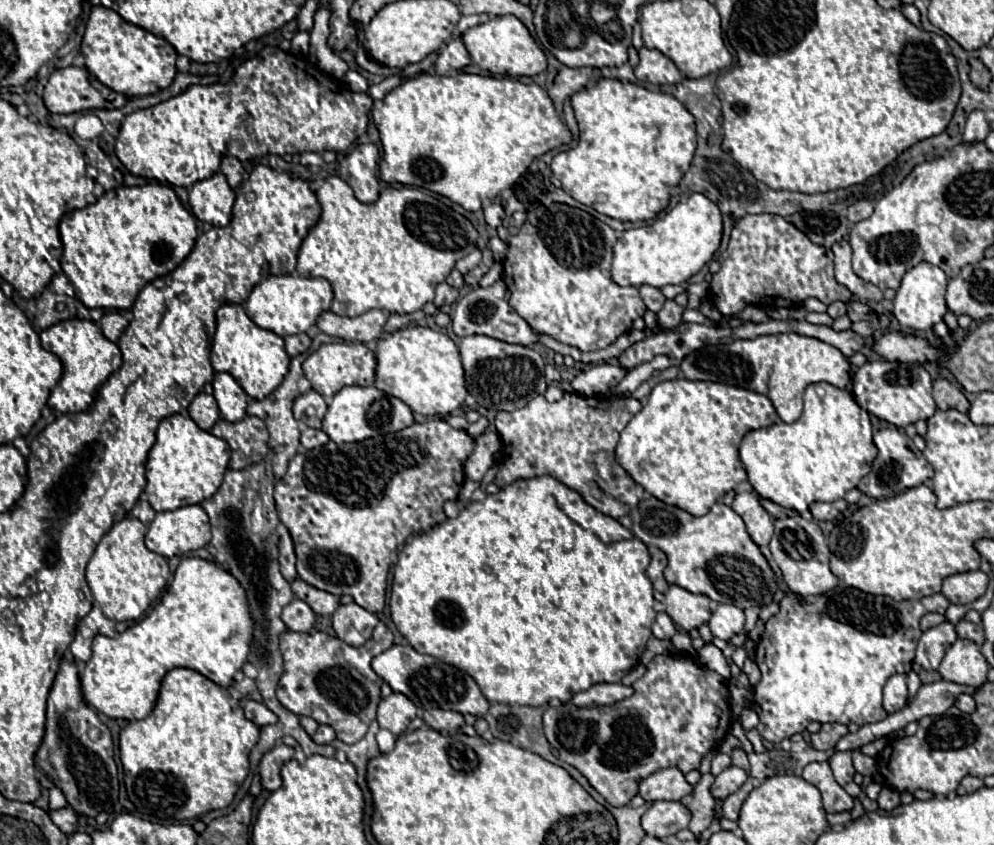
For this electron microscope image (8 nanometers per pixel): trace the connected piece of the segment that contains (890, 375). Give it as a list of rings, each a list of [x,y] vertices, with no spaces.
[[[873,361],[865,363],[853,375],[853,397],[861,409],[871,415],[895,425],[907,427],[919,419],[927,421],[935,413],[935,401],[931,397],[933,379],[919,363],[899,363],[899,361]]]

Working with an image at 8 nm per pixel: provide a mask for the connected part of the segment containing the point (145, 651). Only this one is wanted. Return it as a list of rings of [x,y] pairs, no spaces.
[[[185,557],[173,573],[173,581],[159,599],[159,603],[133,627],[117,633],[115,637],[95,635],[93,639],[93,655],[83,667],[83,677],[79,675],[81,693],[89,707],[109,719],[145,719],[159,695],[161,679],[167,671],[175,667],[189,667],[203,677],[211,679],[221,687],[229,687],[233,683],[233,675],[247,661],[249,645],[253,639],[253,619],[249,615],[247,599],[243,587],[237,583],[233,575],[199,557]]]

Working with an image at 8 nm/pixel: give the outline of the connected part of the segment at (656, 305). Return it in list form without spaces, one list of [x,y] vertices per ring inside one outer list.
[[[641,285],[639,291],[641,291],[641,299],[645,301],[645,305],[647,305],[649,311],[655,311],[655,313],[657,313],[657,311],[663,307],[665,295],[661,293],[661,289],[651,287],[651,285]]]

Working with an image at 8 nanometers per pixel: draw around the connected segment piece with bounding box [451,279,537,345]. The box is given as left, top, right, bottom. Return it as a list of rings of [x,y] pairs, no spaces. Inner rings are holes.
[[[499,279],[495,281],[491,287],[475,287],[471,289],[463,299],[457,301],[457,307],[453,311],[453,331],[459,337],[467,337],[467,335],[487,335],[505,343],[517,343],[517,345],[535,345],[537,343],[537,335],[533,333],[533,329],[529,327],[529,323],[519,317],[511,305],[505,301],[505,283]]]

